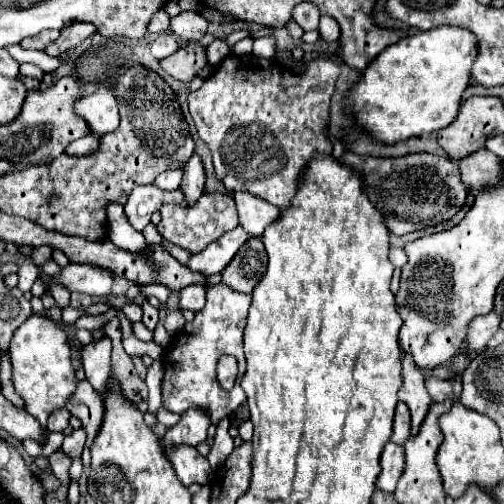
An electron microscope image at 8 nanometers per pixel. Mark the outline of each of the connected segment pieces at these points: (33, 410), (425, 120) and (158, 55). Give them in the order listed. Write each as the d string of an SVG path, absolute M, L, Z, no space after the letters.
M31 315L29 321L25 321L25 325L21 325L21 329L13 335L9 357L13 363L13 385L25 401L25 411L45 427L49 413L63 407L77 387L71 347L65 331L47 317Z
M435 27L429 31L417 31L401 41L389 45L381 55L377 55L369 69L361 75L357 87L349 97L349 107L363 127L379 141L395 143L409 137L419 137L423 133L441 131L453 123L459 113L463 91L471 85L471 67L477 59L477 37L461 27Z
M159 33L157 39L151 43L151 55L155 59L165 59L179 49L177 37L173 33Z

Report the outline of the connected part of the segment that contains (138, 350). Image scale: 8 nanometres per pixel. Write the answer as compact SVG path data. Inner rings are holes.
M117 309L117 317L121 319L121 329L123 329L123 347L125 347L125 353L127 353L129 357L135 357L135 355L139 355L139 357L149 355L149 357L157 359L157 357L159 357L159 353L161 353L161 351L159 351L159 347L157 347L153 341L143 343L143 341L135 339L135 337L131 335L131 321L123 317L121 309Z

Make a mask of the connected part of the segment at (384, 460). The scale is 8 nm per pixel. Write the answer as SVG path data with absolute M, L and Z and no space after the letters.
M387 443L381 453L381 473L377 477L375 487L385 493L393 493L395 485L403 473L405 467L405 451L401 445Z

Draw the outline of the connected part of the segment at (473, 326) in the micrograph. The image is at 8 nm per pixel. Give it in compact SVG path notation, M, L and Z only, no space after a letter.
M487 313L481 317L475 317L469 323L469 329L465 333L463 349L469 353L481 353L487 347L487 341L499 331L499 317L495 313Z

